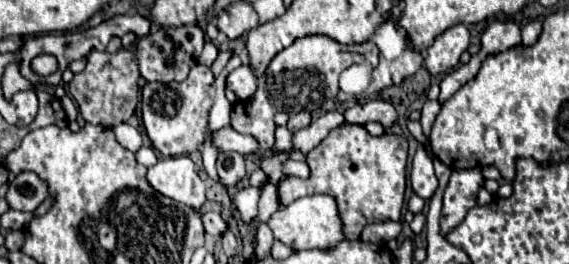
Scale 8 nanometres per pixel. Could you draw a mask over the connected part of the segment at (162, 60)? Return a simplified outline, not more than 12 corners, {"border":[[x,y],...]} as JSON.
{"border":[[196,24],[156,28],[136,42],[148,82],[184,82],[198,62]]}

